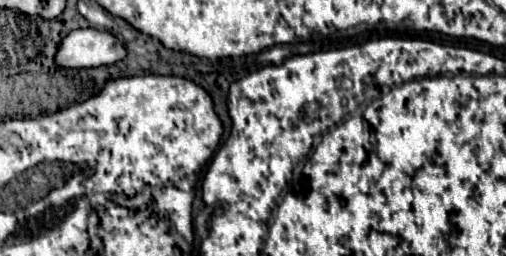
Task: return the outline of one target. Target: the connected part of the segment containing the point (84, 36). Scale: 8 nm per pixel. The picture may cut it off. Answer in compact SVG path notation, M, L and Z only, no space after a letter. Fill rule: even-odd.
M76 29L60 43L56 63L62 67L100 67L112 65L126 57L126 47L110 31Z

